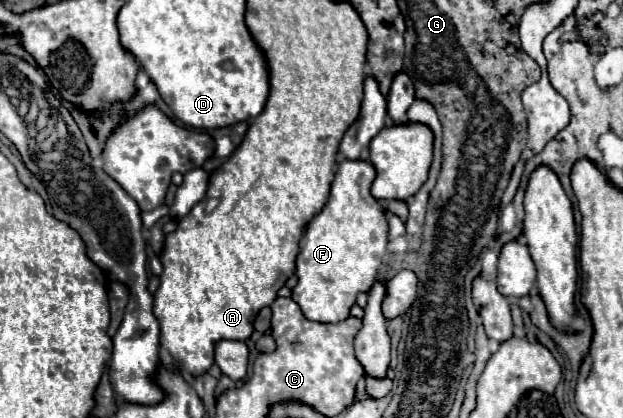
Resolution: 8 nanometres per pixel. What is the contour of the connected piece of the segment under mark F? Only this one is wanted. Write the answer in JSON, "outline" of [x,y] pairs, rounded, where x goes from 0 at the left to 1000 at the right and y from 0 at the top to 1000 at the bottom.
{"outline":[[[551,383],[531,435],[528,483],[493,536],[480,579],[477,684],[467,713],[506,770],[547,770],[560,756],[576,699],[589,699],[621,603],[621,517],[596,469],[602,402],[586,383]]]}

